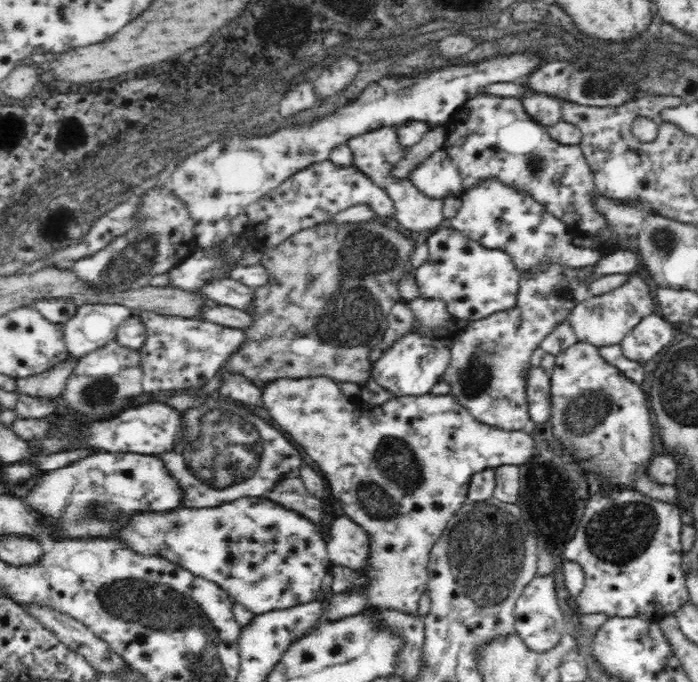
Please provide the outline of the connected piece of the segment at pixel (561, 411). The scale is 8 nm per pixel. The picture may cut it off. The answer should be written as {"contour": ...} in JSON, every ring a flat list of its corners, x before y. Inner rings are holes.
{"contour":[[577,341,555,354,555,367,549,377,549,417,550,424,554,428,556,438,560,440,566,450,572,450,572,456,580,462,586,460,586,470,594,474,602,474,608,478,610,484,626,484,632,491,646,495,649,499,660,500,661,502,677,503,674,485,660,485,652,481,651,474,648,474,650,458,652,457,652,442,654,432,650,424,648,414,649,403,638,384,634,384,630,378,621,373,618,368,606,362,598,353,598,347,584,341]]}

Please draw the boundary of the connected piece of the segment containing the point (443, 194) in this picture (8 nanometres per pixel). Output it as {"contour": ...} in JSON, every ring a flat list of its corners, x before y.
{"contour":[[437,150,425,158,412,169,409,179,422,194,430,198,444,199,454,195,460,196,462,192,459,170,444,150]]}

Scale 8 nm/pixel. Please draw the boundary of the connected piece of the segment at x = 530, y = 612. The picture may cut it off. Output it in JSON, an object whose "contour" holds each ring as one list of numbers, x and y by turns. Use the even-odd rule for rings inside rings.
{"contour":[[552,575,537,576,524,588,517,597,513,614,516,617,515,632,522,638,528,650,535,654,546,654,558,646,560,639,566,633,564,616,558,605,556,588]]}

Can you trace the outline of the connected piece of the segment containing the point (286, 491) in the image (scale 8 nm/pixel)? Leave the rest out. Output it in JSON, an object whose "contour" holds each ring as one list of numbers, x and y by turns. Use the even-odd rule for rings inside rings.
{"contour":[[288,472,284,478,274,485,264,496,277,504,299,513,314,524,318,525,320,532,326,532,326,525,322,526,322,517,325,512,320,499,312,496,299,478,297,472]]}

